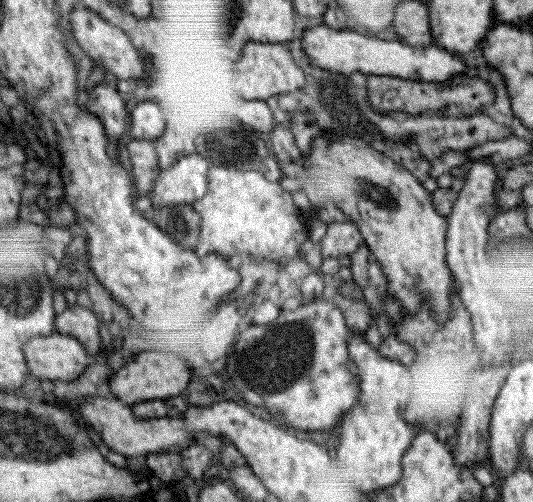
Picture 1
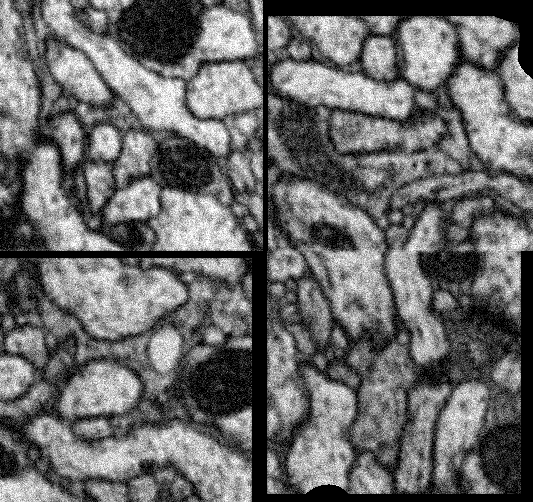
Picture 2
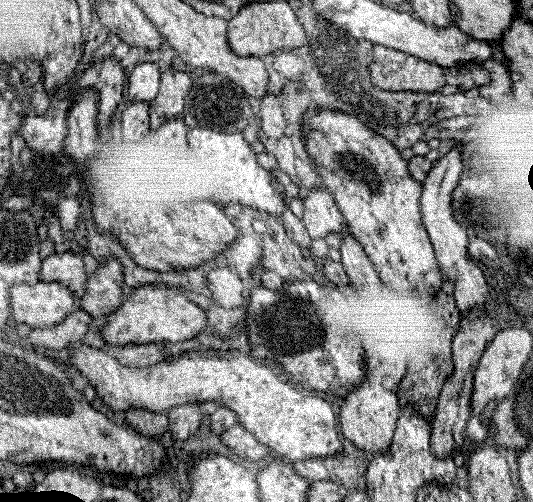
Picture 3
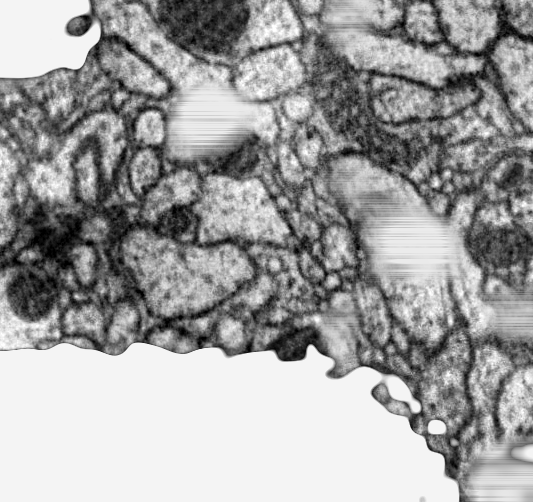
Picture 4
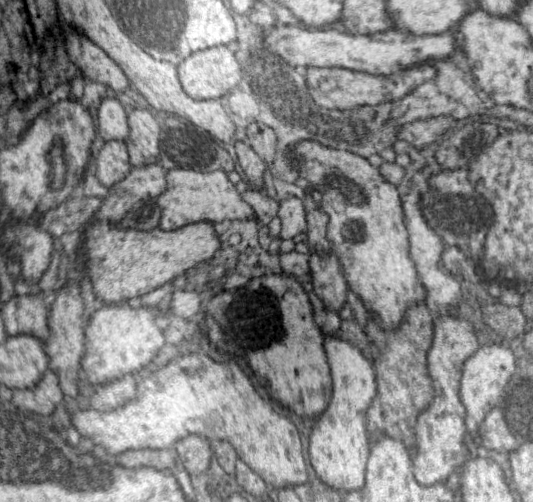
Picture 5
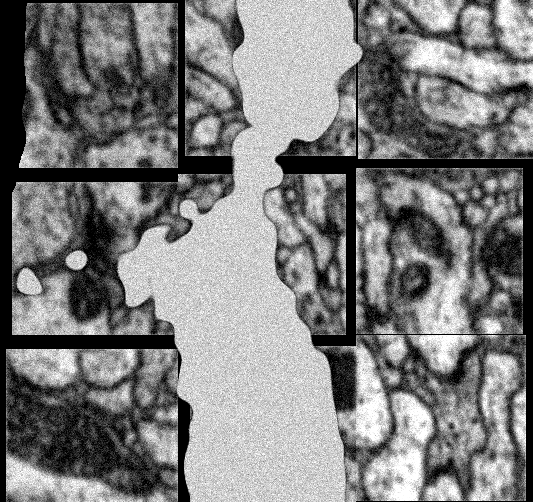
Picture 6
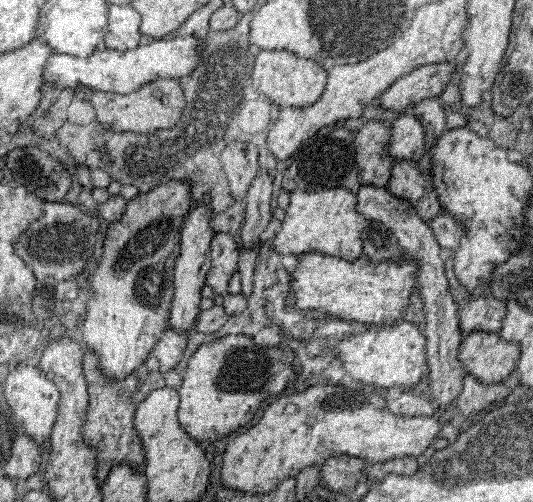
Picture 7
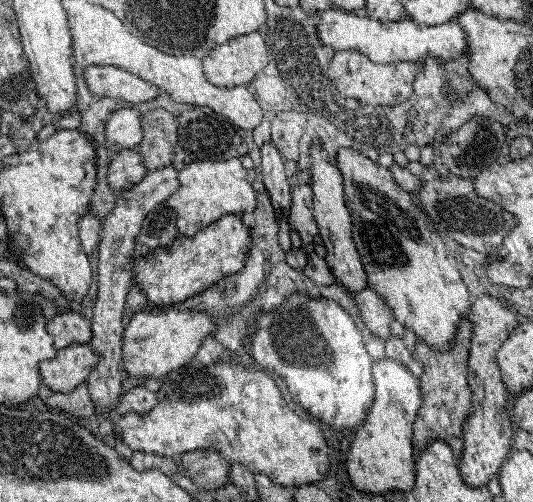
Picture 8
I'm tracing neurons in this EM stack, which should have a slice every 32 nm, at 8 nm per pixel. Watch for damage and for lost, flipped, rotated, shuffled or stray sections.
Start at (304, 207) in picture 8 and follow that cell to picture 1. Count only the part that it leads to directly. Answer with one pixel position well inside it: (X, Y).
(342, 240)

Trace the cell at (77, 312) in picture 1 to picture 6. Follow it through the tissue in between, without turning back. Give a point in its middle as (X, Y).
(127, 321)

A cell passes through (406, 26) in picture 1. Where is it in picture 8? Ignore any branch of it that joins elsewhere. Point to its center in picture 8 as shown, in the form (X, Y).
(383, 5)

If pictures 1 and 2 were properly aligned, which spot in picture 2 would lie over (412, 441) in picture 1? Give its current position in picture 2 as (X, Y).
(357, 456)

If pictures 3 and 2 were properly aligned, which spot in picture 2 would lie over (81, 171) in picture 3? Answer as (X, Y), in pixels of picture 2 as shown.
(44, 231)

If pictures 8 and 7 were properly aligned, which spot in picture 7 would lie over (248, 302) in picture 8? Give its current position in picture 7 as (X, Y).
(290, 339)

